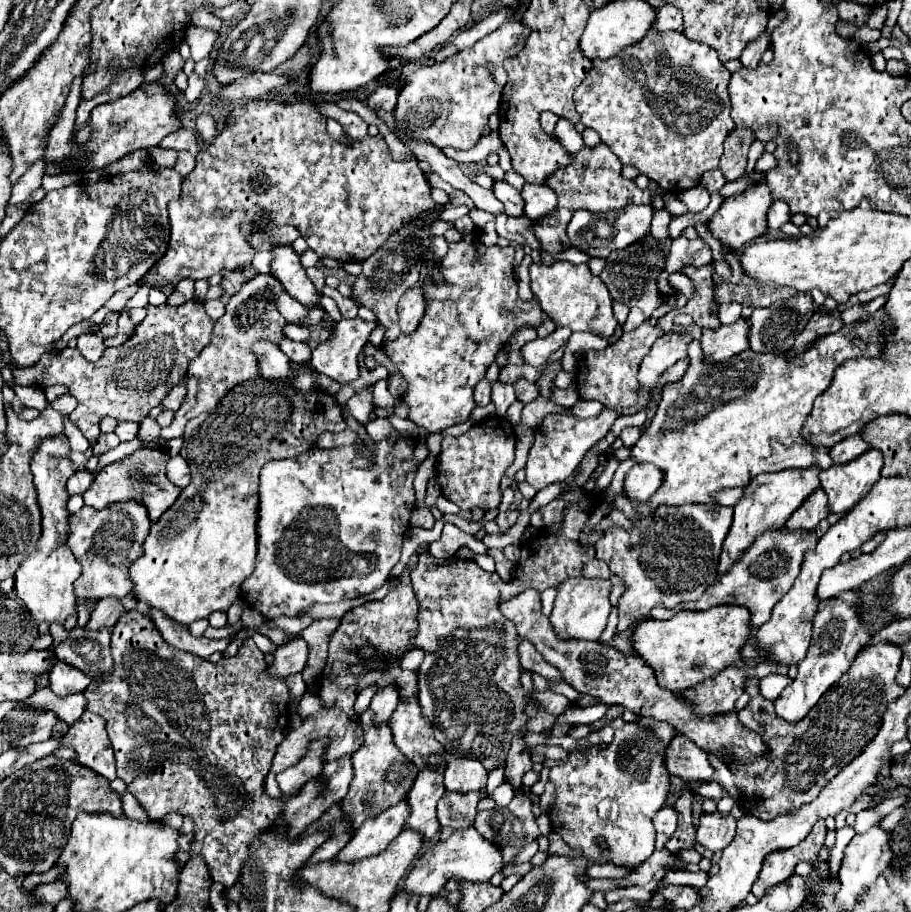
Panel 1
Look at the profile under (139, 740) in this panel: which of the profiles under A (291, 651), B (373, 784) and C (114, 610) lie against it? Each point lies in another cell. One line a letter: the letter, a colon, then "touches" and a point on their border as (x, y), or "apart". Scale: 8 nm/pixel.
A: touches (272, 676)
B: touches (351, 779)
C: touches (118, 618)

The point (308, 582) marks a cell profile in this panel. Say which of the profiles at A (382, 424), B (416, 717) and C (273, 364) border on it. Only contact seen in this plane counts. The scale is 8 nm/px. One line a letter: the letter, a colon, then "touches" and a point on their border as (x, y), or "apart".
A: touches (385, 435)
B: apart
C: apart

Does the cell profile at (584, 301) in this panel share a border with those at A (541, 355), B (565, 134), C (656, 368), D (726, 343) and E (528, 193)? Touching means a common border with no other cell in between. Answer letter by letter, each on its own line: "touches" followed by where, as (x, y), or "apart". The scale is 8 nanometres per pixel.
A: touches (566, 326)
B: apart
C: apart
D: apart
E: apart

